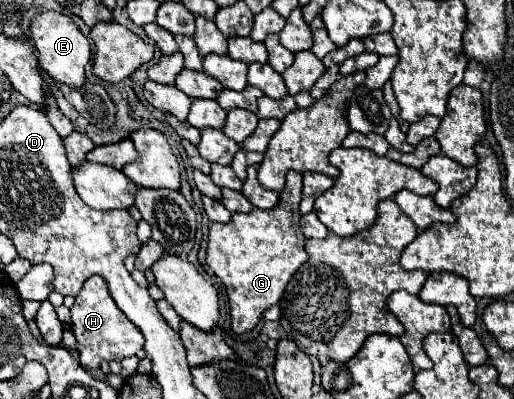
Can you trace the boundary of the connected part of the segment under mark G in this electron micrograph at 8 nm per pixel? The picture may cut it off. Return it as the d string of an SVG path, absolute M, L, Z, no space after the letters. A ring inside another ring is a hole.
M289 172L287 174L287 184L279 194L279 204L271 210L257 210L253 208L247 214L233 214L229 224L219 224L213 222L209 228L209 248L207 248L207 266L223 280L229 296L229 306L231 306L231 328L237 334L249 332L251 328L257 326L261 314L279 302L287 282L291 276L299 270L299 266L307 260L305 252L305 236L299 228L299 200L301 200L301 188L303 188L303 176L299 172Z

